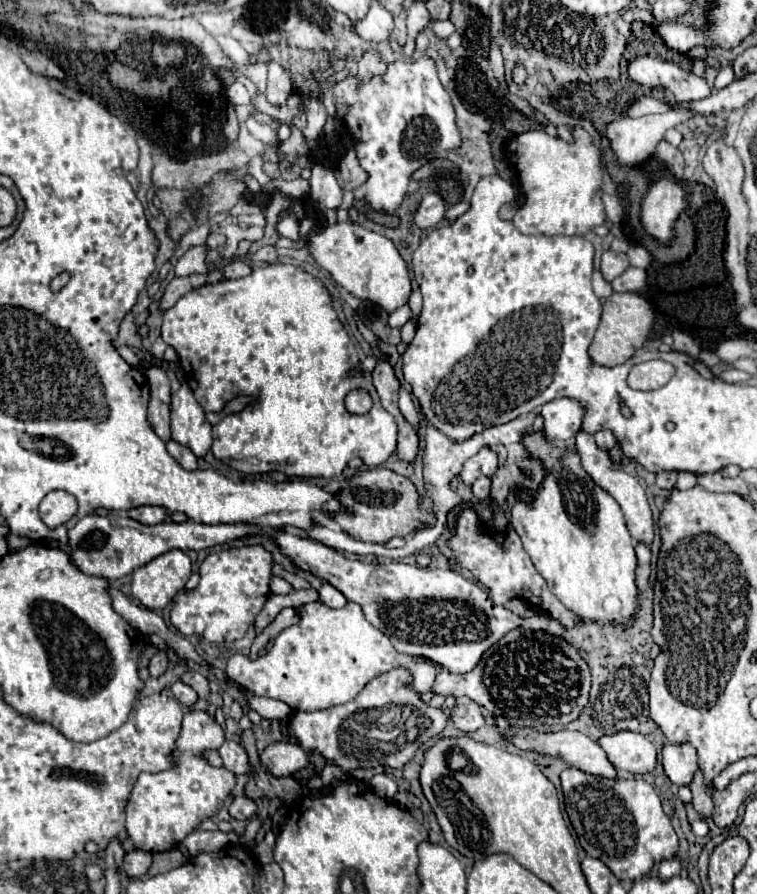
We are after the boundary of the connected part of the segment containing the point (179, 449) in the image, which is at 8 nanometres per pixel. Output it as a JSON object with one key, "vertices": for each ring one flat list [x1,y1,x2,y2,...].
{"vertices":[[170,440,170,442,166,444,166,448,168,448,168,454,170,454,172,458,176,458,176,462,178,462,184,470,196,470,196,468,198,468,198,466,196,466,196,456,192,454,190,448,180,446,180,444,176,444,174,440]]}

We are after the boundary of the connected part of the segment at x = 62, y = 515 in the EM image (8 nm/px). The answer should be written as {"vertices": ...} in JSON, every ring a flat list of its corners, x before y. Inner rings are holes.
{"vertices":[[52,490,40,502,40,518,48,528,66,524,78,510,78,502,64,490]]}

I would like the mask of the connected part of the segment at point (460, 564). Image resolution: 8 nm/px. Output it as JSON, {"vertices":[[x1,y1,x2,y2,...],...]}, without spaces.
{"vertices":[[466,506,458,512,456,532,450,536,450,540,446,544,452,550,452,556,448,558,450,570,454,570,454,572,468,570,472,574,472,578,488,590,494,604,506,604,512,598,520,598,526,604,530,604,536,612,548,614,568,628,582,622,572,610,562,606,562,602,548,590,546,580,536,572,532,560,524,552,520,536,514,530,510,530,502,536,502,544,498,544,494,540,494,536,480,530,480,518,478,518,474,506]]}

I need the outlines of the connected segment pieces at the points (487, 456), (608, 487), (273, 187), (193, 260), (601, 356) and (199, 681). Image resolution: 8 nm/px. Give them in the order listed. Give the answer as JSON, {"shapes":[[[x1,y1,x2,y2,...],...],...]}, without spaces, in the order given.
{"shapes":[[[482,448,478,454,474,454,472,458,468,458,464,462,460,478,462,478,464,484,472,486,476,478,480,478,480,476,494,476,496,470,498,470,496,454,490,448]],[[580,430,580,432,576,434,576,448,578,448,578,454,580,454,580,458,582,458,584,470,592,476,592,480,594,480,600,488,604,488,604,490,620,504,620,508,622,508,622,512,624,512,624,518,626,518,628,532,632,534,632,538,638,540,638,542,650,544,652,538,654,538,652,512,650,512,650,506,648,506,648,500,646,500,646,492,644,492,644,488,640,486,640,482,638,482,632,474,614,468,612,458,608,456,606,450,602,450,602,448,596,444,594,434]],[[277,178,272,179,268,186,262,188,263,192,270,192,271,194,277,190,287,196,302,198,304,194,308,194,310,186,308,186,308,180,304,180,304,178,296,178,296,180,292,181,285,181,282,178]],[[192,246,184,256,178,258,176,262,176,276,192,276,192,274,208,274,208,264,206,264,206,254,208,246]],[[614,292,604,302,602,322,600,322,594,342,590,344,590,350,588,350,590,358,602,366,618,366,618,364,628,362,632,358,632,354,638,348,642,348,642,344,646,342,646,338,654,326,654,320,656,320,656,314,644,296,632,294,632,292]],[[186,670,186,672,182,674,182,682,186,682,188,686,192,686,192,688,198,692,200,698,208,698,210,688,208,688,208,680,206,680,204,674,194,672,194,670]]]}

